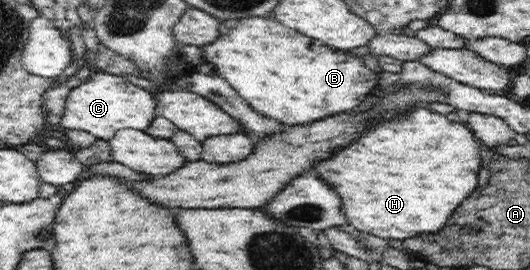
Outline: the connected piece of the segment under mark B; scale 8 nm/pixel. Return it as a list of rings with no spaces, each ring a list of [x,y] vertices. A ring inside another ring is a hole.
[[[245,17],[235,21],[235,27],[227,21],[225,27],[219,27],[219,39],[202,46],[207,63],[215,65],[217,73],[227,79],[255,111],[289,125],[349,113],[369,97],[379,79],[377,72],[365,66],[361,56],[335,50],[269,17]]]

